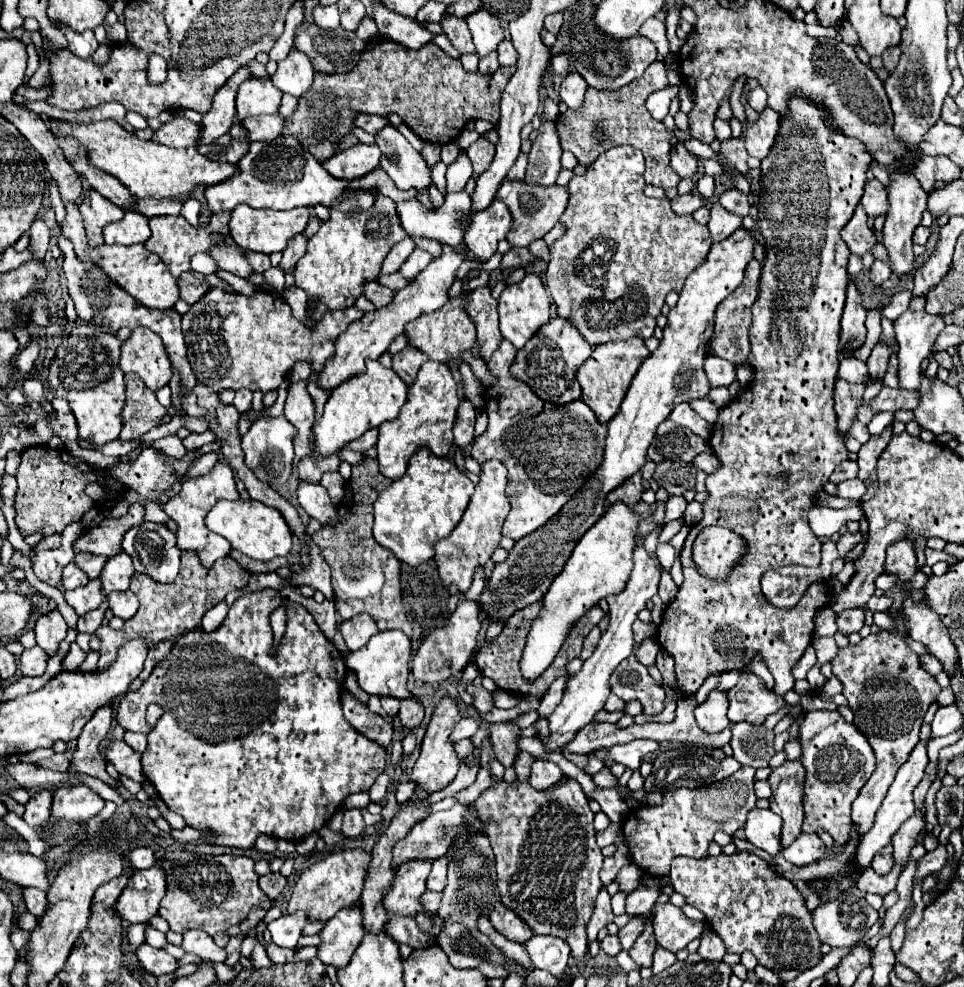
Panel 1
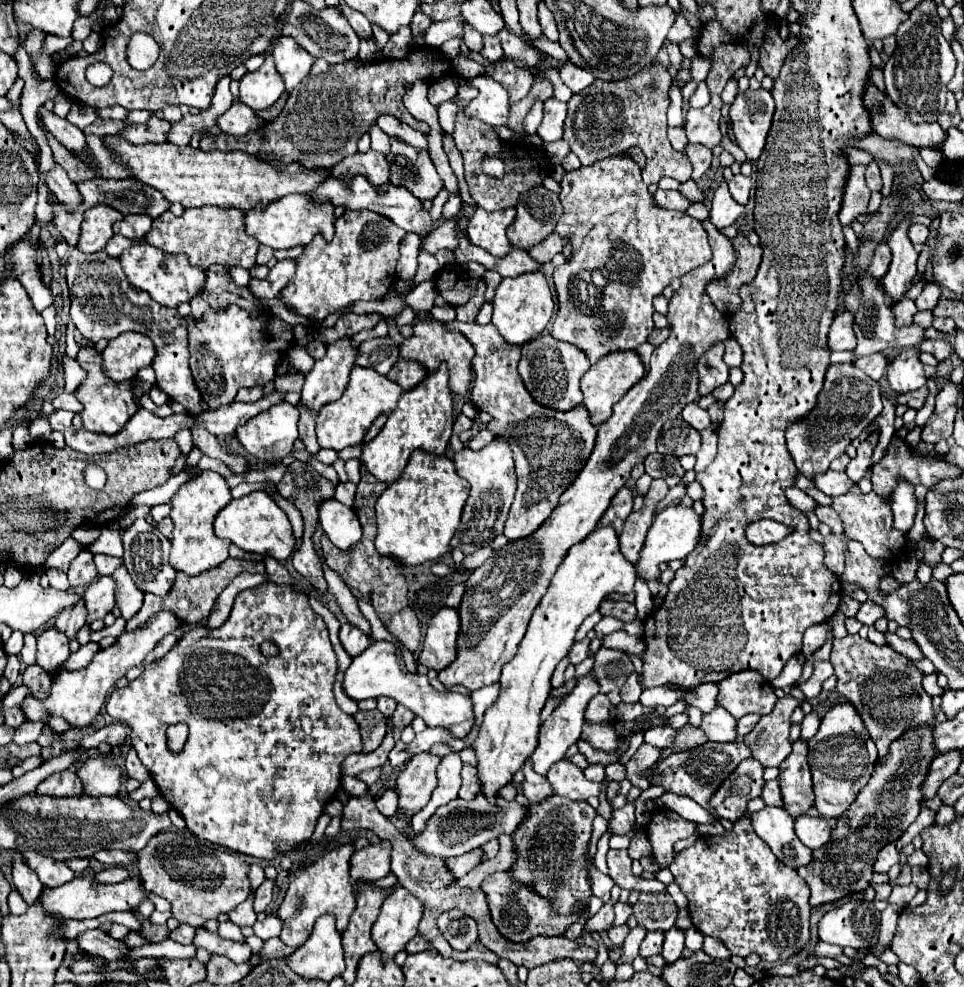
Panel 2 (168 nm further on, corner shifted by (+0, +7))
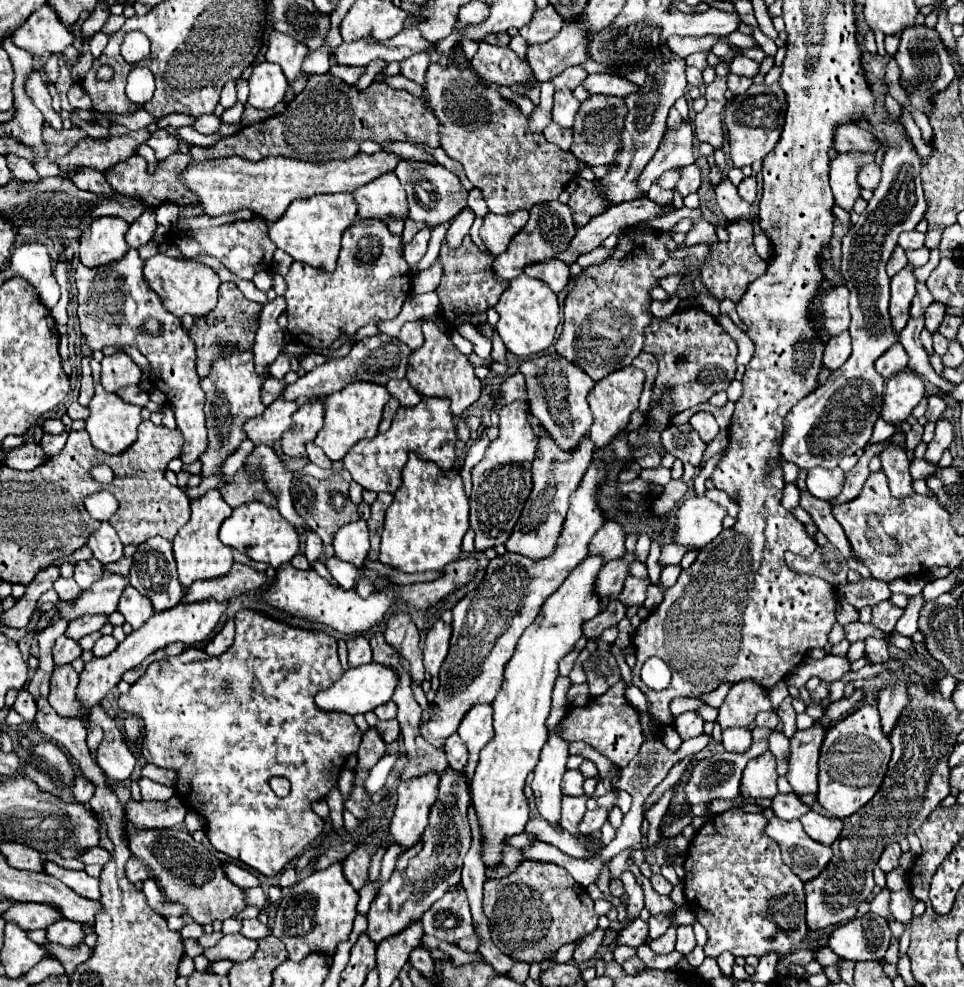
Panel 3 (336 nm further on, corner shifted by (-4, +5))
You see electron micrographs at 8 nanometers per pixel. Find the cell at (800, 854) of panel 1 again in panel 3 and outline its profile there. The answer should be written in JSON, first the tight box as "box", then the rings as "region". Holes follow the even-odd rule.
{"box":[800,811,842,845],"region":[[[808,811],[806,815],[802,815],[800,823],[802,823],[804,831],[808,833],[808,837],[812,837],[814,841],[824,843],[824,845],[832,845],[842,831],[840,819],[824,817],[824,815],[818,815],[816,811]]]}

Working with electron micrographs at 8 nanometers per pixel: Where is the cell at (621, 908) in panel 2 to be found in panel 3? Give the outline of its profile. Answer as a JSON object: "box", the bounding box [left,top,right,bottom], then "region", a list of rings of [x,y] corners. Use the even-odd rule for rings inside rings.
{"box":[574,927,608,963],"region":[[[598,927],[592,935],[584,937],[584,939],[580,941],[580,945],[576,947],[576,951],[574,951],[574,961],[576,961],[576,963],[584,963],[584,961],[592,959],[606,933],[608,933],[608,929],[600,929],[600,927]]]}

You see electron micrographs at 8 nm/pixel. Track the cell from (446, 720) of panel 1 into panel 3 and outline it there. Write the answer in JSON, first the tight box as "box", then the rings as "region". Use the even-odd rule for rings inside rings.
{"box":[390,771,440,847],"region":[[[430,771],[420,777],[400,781],[396,809],[390,823],[394,841],[402,847],[412,847],[428,825],[428,813],[436,801],[436,785],[440,773]]]}

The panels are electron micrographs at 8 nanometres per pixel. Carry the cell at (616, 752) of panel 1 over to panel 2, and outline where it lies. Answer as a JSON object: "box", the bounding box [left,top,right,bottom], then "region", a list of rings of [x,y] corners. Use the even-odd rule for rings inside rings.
{"box":[644,725,676,749],"region":[[[664,725],[664,727],[652,727],[646,731],[644,735],[644,741],[648,741],[650,745],[656,745],[660,749],[664,747],[670,747],[674,743],[674,737],[676,737],[676,729],[670,727],[670,725]]]}

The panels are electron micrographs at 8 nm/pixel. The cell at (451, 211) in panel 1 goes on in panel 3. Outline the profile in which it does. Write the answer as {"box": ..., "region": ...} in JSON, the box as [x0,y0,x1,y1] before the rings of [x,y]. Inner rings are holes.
{"box":[524,259,572,293],"region":[[[554,259],[552,263],[532,263],[532,267],[526,267],[524,273],[528,277],[542,279],[556,293],[560,293],[572,281],[568,265],[564,261],[558,261],[558,259]]]}

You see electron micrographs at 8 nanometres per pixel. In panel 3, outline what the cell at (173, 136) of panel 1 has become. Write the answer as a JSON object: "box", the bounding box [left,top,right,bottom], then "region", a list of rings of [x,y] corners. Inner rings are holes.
{"box":[56,123,150,177],"region":[[[112,123],[110,135],[106,139],[86,137],[84,141],[78,143],[78,147],[74,147],[66,157],[62,157],[56,163],[62,169],[64,177],[68,177],[68,171],[80,169],[80,167],[106,171],[108,167],[132,157],[136,149],[148,141],[148,135],[150,135],[148,129],[130,131],[122,125]]]}

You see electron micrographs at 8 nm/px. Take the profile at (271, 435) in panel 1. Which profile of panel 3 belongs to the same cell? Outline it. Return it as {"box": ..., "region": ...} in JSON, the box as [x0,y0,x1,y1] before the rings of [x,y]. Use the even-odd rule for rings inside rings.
{"box":[244,399,296,447],"region":[[[276,399],[272,405],[266,407],[266,411],[258,417],[252,417],[244,423],[244,431],[248,435],[248,439],[254,445],[268,445],[272,447],[274,443],[278,443],[282,439],[282,435],[286,431],[292,429],[292,415],[296,411],[296,403],[294,401],[282,401]]]}

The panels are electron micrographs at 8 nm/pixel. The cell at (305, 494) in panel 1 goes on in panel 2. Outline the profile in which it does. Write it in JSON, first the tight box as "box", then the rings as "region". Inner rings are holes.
{"box":[320,499,362,551],"region":[[[334,499],[320,505],[320,525],[328,539],[342,551],[350,551],[362,537],[356,511]]]}

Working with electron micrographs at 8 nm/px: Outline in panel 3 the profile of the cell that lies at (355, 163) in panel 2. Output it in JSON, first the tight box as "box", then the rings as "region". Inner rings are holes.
{"box":[352,171,408,221],"region":[[[394,171],[380,175],[380,179],[374,179],[372,183],[366,183],[364,187],[360,187],[360,191],[354,191],[352,197],[356,199],[358,215],[364,221],[382,219],[388,215],[400,219],[408,213],[406,191]]]}

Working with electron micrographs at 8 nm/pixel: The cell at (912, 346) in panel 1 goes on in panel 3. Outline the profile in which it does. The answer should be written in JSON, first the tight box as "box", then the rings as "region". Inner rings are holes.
{"box":[882,369,924,425],"region":[[[906,369],[898,375],[892,375],[884,391],[882,417],[892,425],[904,421],[910,411],[924,399],[924,395],[924,379],[920,379],[920,375],[914,371]]]}

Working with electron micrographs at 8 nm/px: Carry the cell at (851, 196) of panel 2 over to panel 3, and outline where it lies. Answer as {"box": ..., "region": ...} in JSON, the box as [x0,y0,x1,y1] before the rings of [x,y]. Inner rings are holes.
{"box":[830,153,874,211],"region":[[[840,153],[836,159],[830,161],[830,187],[836,199],[836,205],[840,205],[846,211],[854,209],[854,203],[860,199],[860,185],[856,185],[856,173],[860,167],[874,161],[874,155],[868,153]]]}

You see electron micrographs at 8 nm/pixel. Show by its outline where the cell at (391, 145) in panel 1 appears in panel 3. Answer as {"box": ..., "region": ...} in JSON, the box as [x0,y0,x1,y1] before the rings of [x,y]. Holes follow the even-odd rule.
{"box":[396,159,468,227],"region":[[[402,159],[400,167],[396,167],[396,175],[408,193],[408,217],[414,221],[426,221],[430,227],[434,227],[452,219],[466,207],[468,191],[460,185],[458,177],[440,163]]]}

